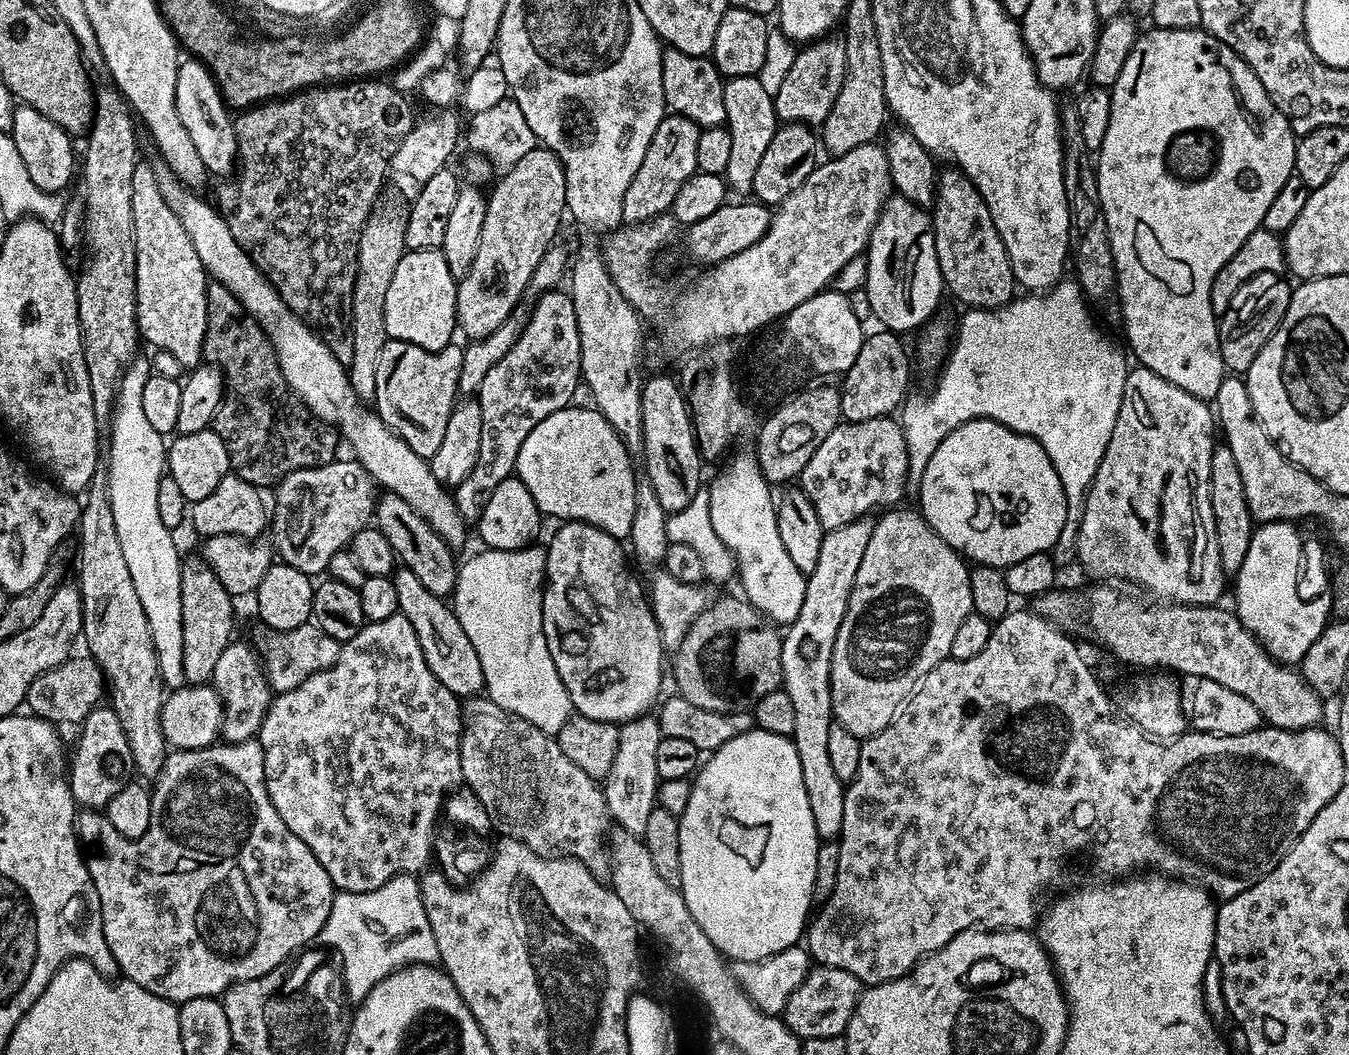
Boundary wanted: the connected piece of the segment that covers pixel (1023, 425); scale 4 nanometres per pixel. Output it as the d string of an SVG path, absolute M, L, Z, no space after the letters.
M1064 278L1055 288L1047 294L1024 294L1024 297L1013 298L1009 304L1004 304L1000 308L968 308L965 316L961 318L960 325L957 323L954 328L954 339L950 345L950 351L935 377L936 389L923 400L922 397L913 395L905 399L902 405L902 427L904 437L906 438L906 450L908 454L908 488L912 490L919 489L922 470L926 470L926 462L930 462L930 457L934 455L934 450L946 434L950 434L958 426L962 426L971 420L997 420L1000 427L1009 428L1015 432L1021 432L1023 436L1034 438L1046 450L1054 470L1058 470L1058 478L1062 478L1062 490L1068 499L1068 520L1062 526L1062 534L1058 534L1058 542L1051 550L1051 558L1056 563L1057 569L1064 570L1071 564L1077 563L1076 558L1076 535L1080 519L1084 513L1084 500L1088 496L1088 488L1092 485L1094 474L1106 454L1106 446L1110 442L1110 434L1114 434L1114 422L1118 418L1118 410L1122 406L1124 397L1124 387L1126 378L1130 371L1130 364L1124 361L1124 356L1096 329L1096 324L1092 321L1093 313L1090 311L1090 305L1084 299L1084 294L1080 290L1080 285L1075 279Z

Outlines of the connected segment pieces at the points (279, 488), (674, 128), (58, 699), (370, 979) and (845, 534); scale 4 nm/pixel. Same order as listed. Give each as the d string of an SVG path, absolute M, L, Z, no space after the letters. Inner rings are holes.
M337 458L317 468L294 470L286 474L274 488L276 505L273 503L270 508L270 543L275 555L283 563L294 566L294 570L302 570L313 578L327 573L330 558L345 551L354 534L358 534L358 530L369 527L376 510L376 481L356 459L347 459Z
M675 114L665 115L658 130L654 130L654 138L650 138L646 158L642 158L642 166L638 166L638 174L634 174L634 182L630 182L630 187L626 190L622 210L624 224L652 221L655 216L665 215L671 209L678 190L682 190L685 182L697 173L699 137L700 127L690 122L690 118Z
M87 654L73 655L63 660L58 666L46 670L34 682L30 682L26 708L31 715L39 716L41 720L49 720L52 724L83 725L89 714L105 699L106 681L104 671L96 665L95 660Z
M412 874L390 878L386 886L378 886L373 892L337 891L332 898L330 918L326 918L318 940L340 955L344 991L353 1005L362 1003L382 978L407 964L436 964L440 959L430 918L426 918L426 906L422 906L420 881Z
M865 518L825 531L818 563L806 576L806 598L802 598L802 610L798 610L798 618L787 625L782 636L782 690L790 694L790 702L794 702L794 734L790 739L798 750L798 762L802 762L802 782L806 782L810 814L814 814L814 826L821 841L836 840L840 835L846 787L845 781L834 774L834 765L828 753L828 736L834 723L830 698L830 658L834 638L838 638L838 626L842 626L842 618L850 602L854 578L858 578L862 554L866 554L866 545L875 529L875 523Z

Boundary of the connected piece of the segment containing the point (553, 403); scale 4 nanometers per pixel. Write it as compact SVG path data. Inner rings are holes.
M560 291L544 292L535 297L533 304L536 305L531 305L520 337L494 366L490 366L490 374L482 378L478 393L482 410L478 462L474 462L474 470L470 470L454 490L458 514L462 514L469 526L479 525L482 510L486 510L486 502L490 494L494 494L498 482L515 473L518 450L522 450L526 434L530 434L542 418L550 418L550 414L569 407L576 387L581 387L578 314L574 314L571 295Z

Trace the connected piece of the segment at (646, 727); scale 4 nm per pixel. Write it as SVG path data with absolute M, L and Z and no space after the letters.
M652 714L639 716L619 727L619 744L610 772L602 782L609 817L628 833L643 837L650 812L657 805L660 783L655 765L658 744L663 739L659 719Z

